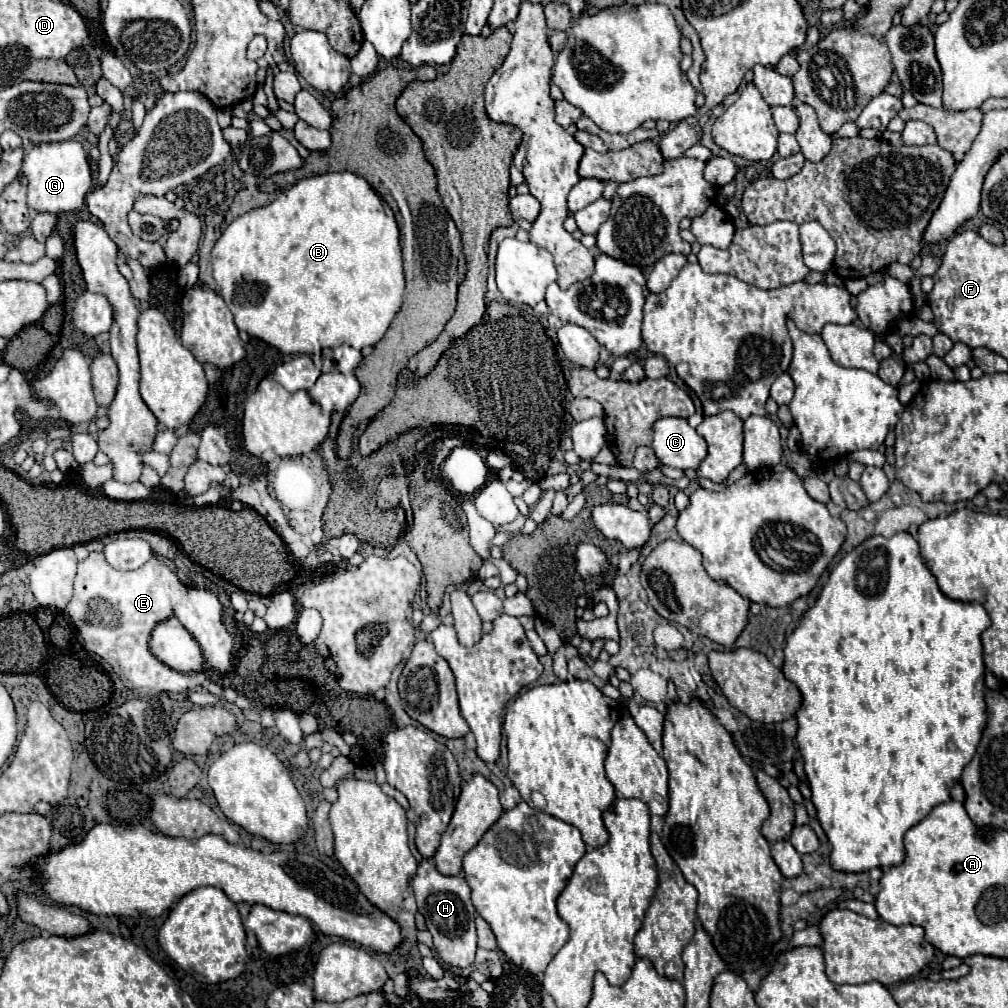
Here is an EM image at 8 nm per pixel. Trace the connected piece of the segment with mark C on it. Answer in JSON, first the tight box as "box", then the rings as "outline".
{"box":[652,417,706,469],"outline":[[[662,417],[654,423],[652,449],[656,457],[674,469],[696,469],[706,457],[706,441],[680,417]]]}

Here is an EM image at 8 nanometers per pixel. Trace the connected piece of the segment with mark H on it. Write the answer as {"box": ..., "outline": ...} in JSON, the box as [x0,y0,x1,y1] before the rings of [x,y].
{"box":[412,857,476,969],"outline":[[[422,857],[418,871],[412,879],[412,889],[416,893],[418,911],[426,919],[426,927],[434,939],[436,957],[454,969],[470,969],[476,953],[476,927],[474,917],[476,909],[470,901],[470,887],[460,875],[442,875],[430,857]]]}

